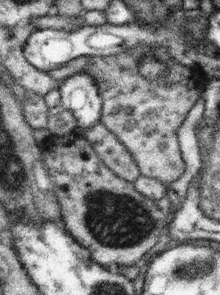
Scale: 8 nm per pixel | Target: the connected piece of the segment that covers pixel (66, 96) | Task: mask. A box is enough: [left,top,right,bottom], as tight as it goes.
[58,72,102,130]

